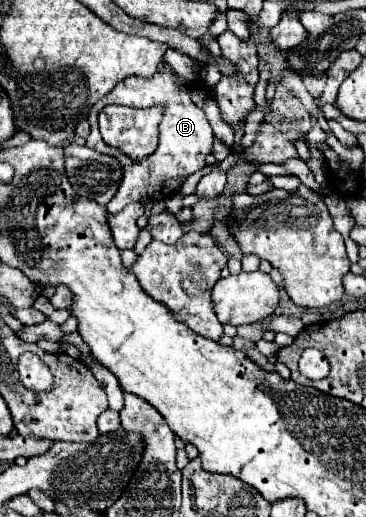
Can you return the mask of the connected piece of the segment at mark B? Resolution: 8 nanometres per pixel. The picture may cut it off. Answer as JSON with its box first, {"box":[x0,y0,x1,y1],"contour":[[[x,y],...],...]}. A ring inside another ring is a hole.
{"box":[86,64,214,214],"contour":[[[164,64],[150,80],[132,76],[132,78],[126,78],[124,82],[116,84],[116,88],[110,94],[106,94],[100,102],[96,102],[96,106],[92,106],[88,122],[92,126],[92,132],[86,140],[86,146],[94,148],[100,154],[108,154],[108,156],[116,158],[124,172],[118,192],[106,206],[106,210],[110,214],[118,214],[130,202],[148,204],[148,202],[166,200],[170,194],[174,194],[184,184],[184,180],[190,174],[194,174],[206,166],[206,156],[212,152],[212,144],[214,144],[212,126],[208,124],[206,114],[192,102],[188,88],[176,86],[176,76],[170,70],[166,70]],[[108,104],[122,104],[122,106],[134,106],[134,108],[150,108],[156,104],[166,104],[166,114],[160,122],[160,146],[158,146],[156,154],[152,154],[148,160],[132,162],[120,150],[110,148],[108,144],[102,142],[100,132],[98,132],[98,114]]]}

